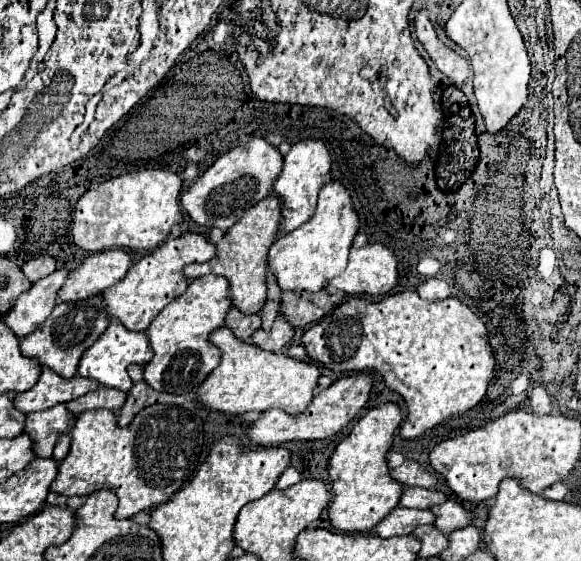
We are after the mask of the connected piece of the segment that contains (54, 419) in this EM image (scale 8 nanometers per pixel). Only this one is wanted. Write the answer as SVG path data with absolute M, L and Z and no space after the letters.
M57 404L45 412L29 414L25 420L25 434L33 440L33 454L37 458L49 458L57 438L69 430L69 424L75 416L69 416L65 404Z

